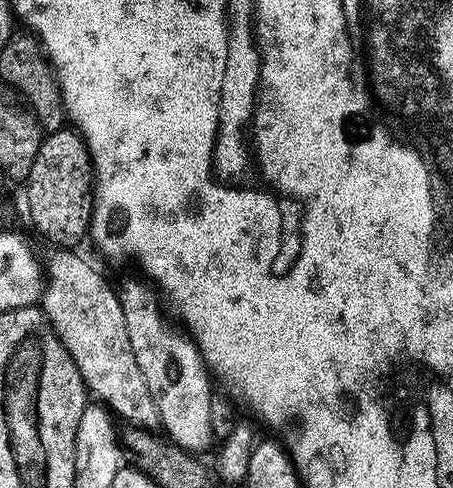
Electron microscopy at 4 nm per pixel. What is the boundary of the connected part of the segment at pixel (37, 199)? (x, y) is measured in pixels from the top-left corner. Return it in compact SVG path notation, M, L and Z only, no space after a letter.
M65 128L45 133L40 142L34 168L26 183L28 214L36 230L44 238L57 242L57 247L72 248L75 242L89 237L92 228L94 175L92 157L84 137L75 129Z

